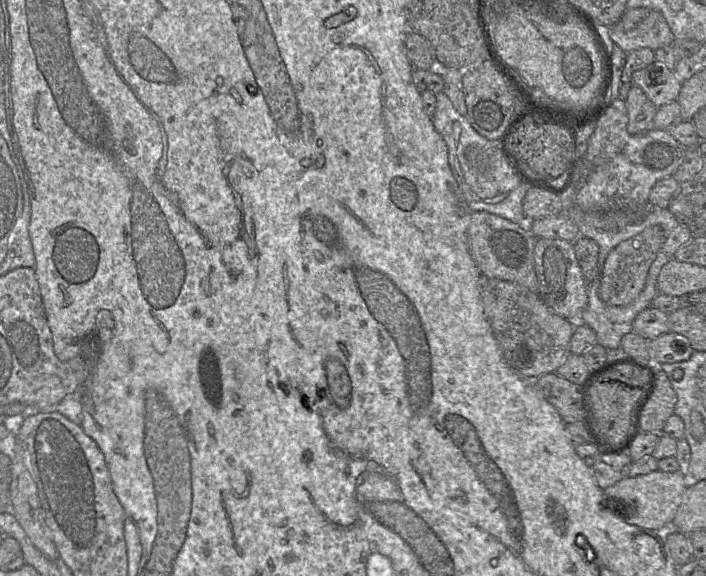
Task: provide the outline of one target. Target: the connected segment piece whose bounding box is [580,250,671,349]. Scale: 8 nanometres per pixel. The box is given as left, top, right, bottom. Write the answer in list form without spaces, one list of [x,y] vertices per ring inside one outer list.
[[[660,250],[651,264],[646,278],[645,286],[638,297],[629,305],[612,306],[603,302],[598,295],[600,278],[595,278],[587,282],[588,303],[580,315],[580,322],[588,325],[597,337],[597,343],[606,349],[616,349],[621,345],[621,339],[625,334],[632,332],[632,323],[635,317],[644,309],[651,306],[651,301],[658,294],[657,278],[661,268],[669,261],[671,257]]]

